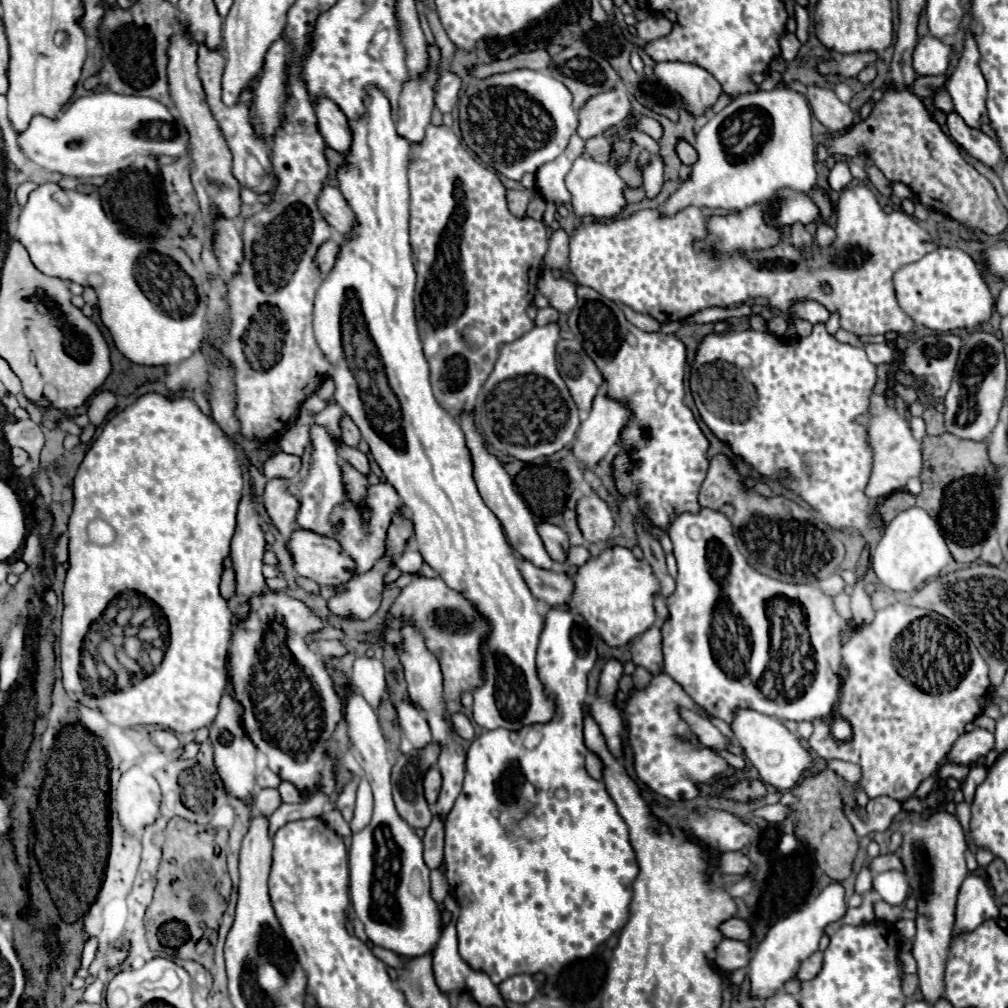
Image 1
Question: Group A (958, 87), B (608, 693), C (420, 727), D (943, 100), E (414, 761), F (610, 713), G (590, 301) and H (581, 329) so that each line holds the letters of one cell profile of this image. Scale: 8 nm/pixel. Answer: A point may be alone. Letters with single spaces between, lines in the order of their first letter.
A
B F
C
D
E
G H

